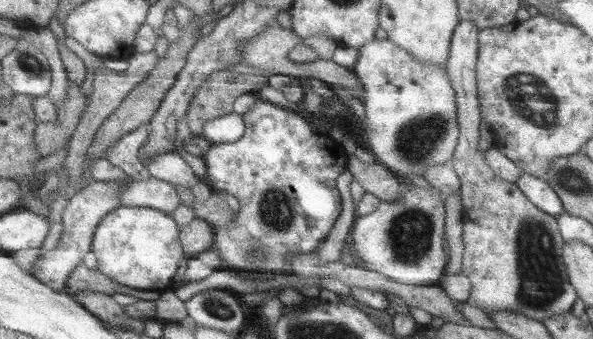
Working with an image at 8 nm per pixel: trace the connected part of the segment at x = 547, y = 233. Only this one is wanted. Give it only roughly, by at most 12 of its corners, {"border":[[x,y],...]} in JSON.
{"border":[[474,22],[444,66],[467,302],[543,322],[577,298],[555,216],[479,150]]}

